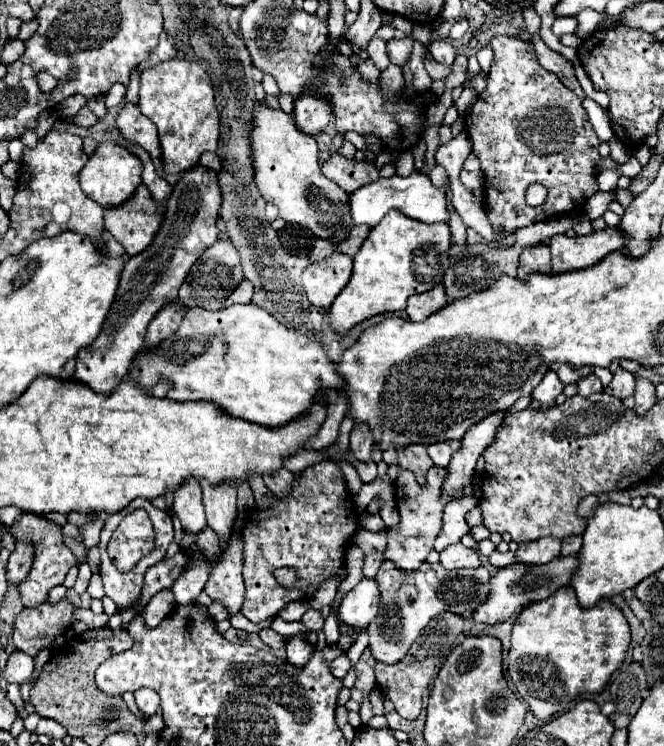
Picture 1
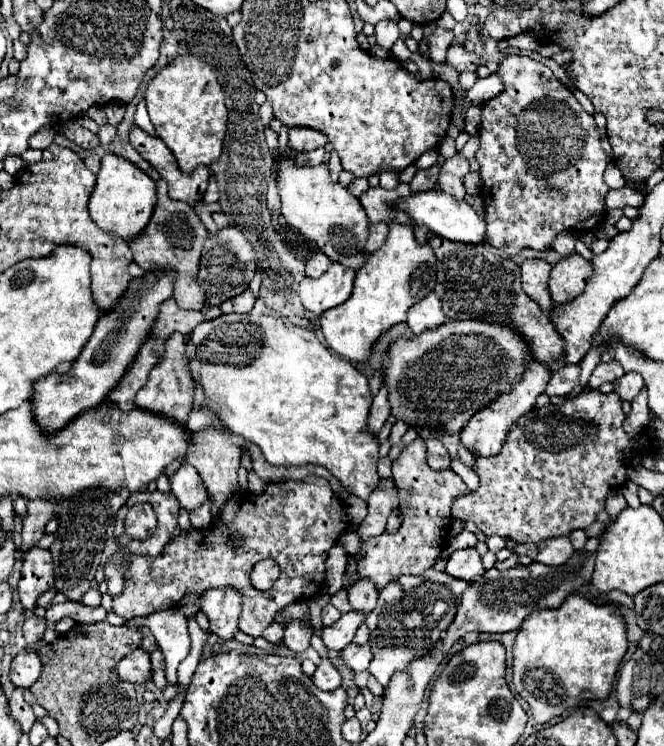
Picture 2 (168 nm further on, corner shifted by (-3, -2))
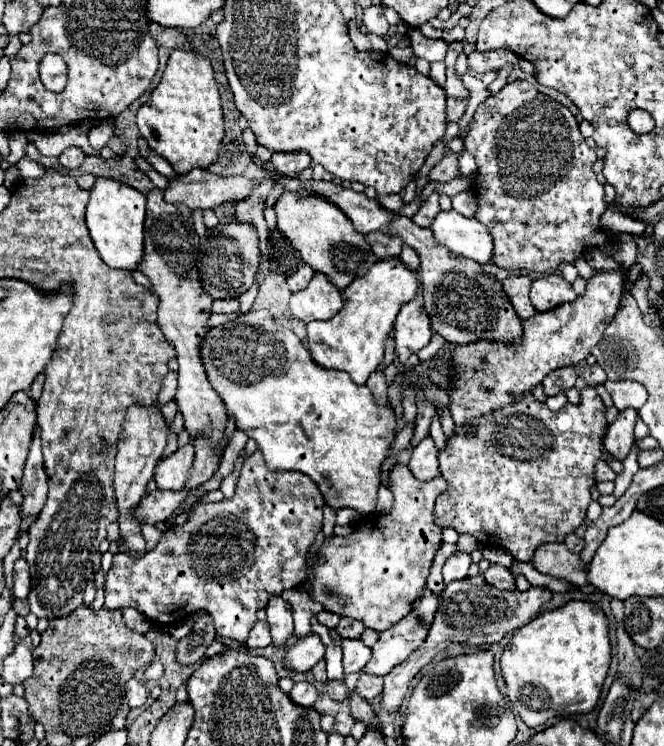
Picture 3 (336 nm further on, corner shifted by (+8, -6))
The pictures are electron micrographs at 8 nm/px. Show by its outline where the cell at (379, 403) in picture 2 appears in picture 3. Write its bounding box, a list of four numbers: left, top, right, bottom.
[366,370,388,404]

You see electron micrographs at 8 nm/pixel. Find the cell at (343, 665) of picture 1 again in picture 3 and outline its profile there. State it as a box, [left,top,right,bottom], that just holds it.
[288,682,318,708]

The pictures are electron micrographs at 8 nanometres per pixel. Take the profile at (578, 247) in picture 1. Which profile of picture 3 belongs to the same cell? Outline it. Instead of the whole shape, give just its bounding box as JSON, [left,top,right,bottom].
[530,276,578,312]

